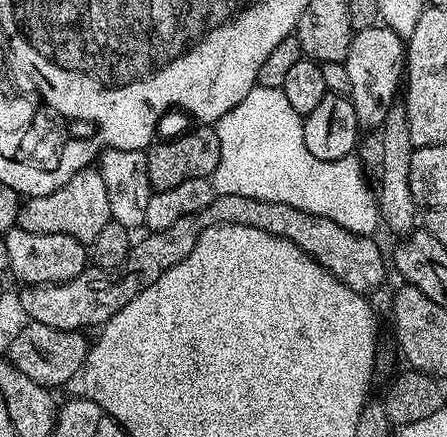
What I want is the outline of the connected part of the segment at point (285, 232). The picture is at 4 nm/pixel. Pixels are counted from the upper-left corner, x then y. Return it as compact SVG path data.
M217 195L214 201L210 201L210 205L206 205L206 209L202 209L190 217L182 217L182 221L174 221L174 225L170 225L170 229L145 234L145 239L141 243L139 240L133 246L126 261L117 271L102 273L99 267L92 265L81 275L65 283L38 283L21 286L18 294L22 308L31 322L50 325L63 331L79 331L89 329L88 327L99 328L106 321L110 321L110 317L114 317L114 313L118 313L118 309L122 309L127 303L134 301L134 297L138 297L138 293L142 293L142 289L146 289L146 285L154 285L154 281L158 281L158 277L162 277L162 273L166 273L166 269L178 265L178 261L185 259L190 254L190 249L194 249L196 239L205 229L214 225L230 225L231 223L250 225L254 229L262 229L271 235L288 239L294 245L298 245L298 249L305 251L311 259L317 259L327 271L337 275L350 289L361 293L376 293L381 290L380 282L384 279L386 255L380 252L375 238L367 235L355 235L350 229L335 223L333 219L327 219L321 215L311 215L302 209L294 209L294 205L284 205L278 201L258 201L254 197Z

